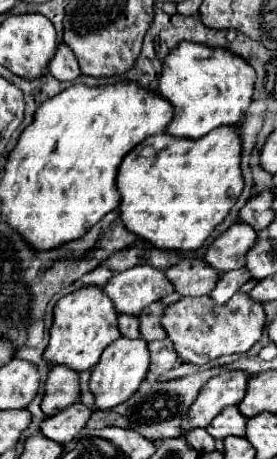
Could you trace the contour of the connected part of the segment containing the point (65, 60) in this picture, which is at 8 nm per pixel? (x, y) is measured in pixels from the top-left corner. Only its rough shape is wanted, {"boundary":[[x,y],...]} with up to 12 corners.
{"boundary":[[66,44],[50,60],[48,70],[58,80],[82,74]]}

